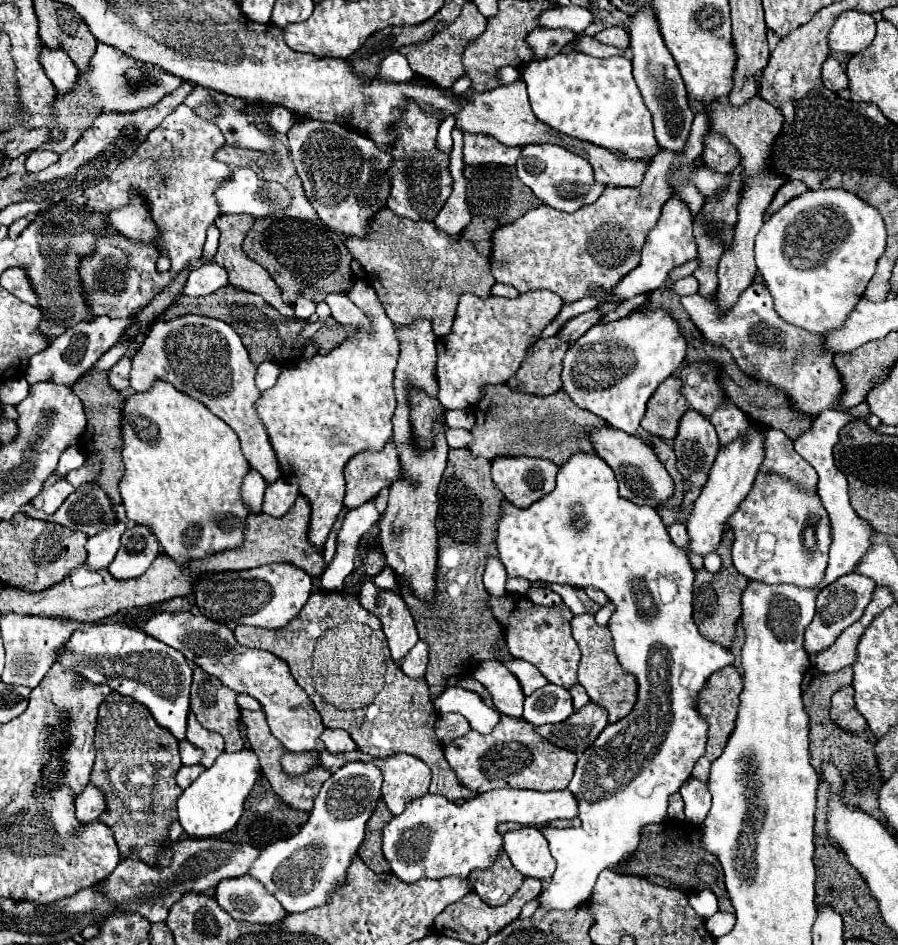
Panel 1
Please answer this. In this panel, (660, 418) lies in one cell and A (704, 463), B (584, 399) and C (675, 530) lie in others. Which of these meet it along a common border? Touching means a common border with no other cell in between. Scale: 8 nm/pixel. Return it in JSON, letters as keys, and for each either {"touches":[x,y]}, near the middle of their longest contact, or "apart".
{"A":{"touches":[677,425]},"B":{"touches":[652,395]},"C":"apart"}

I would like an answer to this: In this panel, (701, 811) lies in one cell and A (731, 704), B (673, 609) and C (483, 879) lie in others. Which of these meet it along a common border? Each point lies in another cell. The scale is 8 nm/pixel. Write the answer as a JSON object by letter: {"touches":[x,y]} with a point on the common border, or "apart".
{"A":{"touches":[698,779]},"B":{"touches":[684,782]},"C":"apart"}

